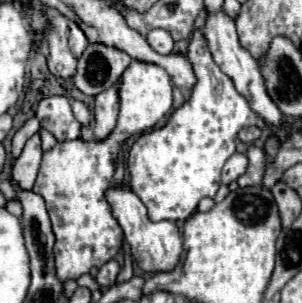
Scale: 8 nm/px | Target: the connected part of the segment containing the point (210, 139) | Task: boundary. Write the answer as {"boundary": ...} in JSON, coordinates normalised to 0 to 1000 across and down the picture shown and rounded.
{"boundary":[[[642,96],[616,188],[649,248],[649,281],[623,327],[563,380],[543,419],[470,439],[430,485],[424,564],[430,624],[490,690],[497,729],[609,729],[669,650],[709,650],[728,617],[728,564],[781,498],[788,432],[808,419],[874,419],[874,393],[828,360],[768,261],[709,208],[669,96]]]}

